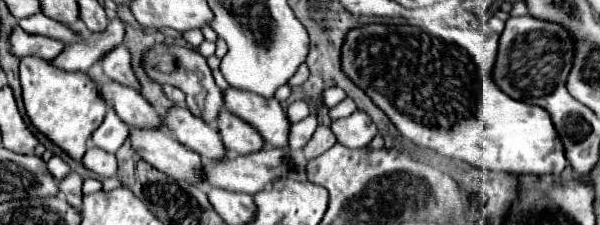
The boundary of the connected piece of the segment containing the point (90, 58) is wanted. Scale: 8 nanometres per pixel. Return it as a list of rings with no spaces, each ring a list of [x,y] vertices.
[[[113,16],[103,32],[93,33],[79,20],[75,26],[71,27],[78,30],[82,34],[81,37],[73,42],[71,46],[67,46],[61,52],[61,56],[53,60],[53,64],[57,68],[65,68],[65,70],[83,70],[83,72],[87,72],[107,52],[111,52],[113,48],[117,48],[123,42],[125,26],[127,26],[125,20],[121,20],[119,16]]]

